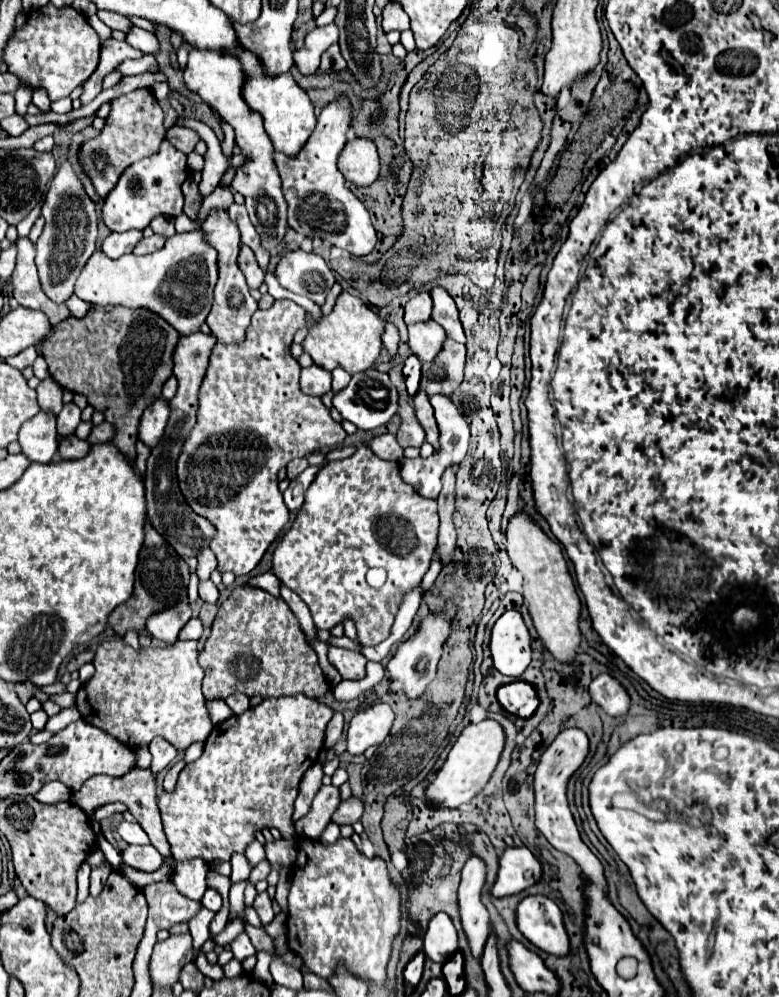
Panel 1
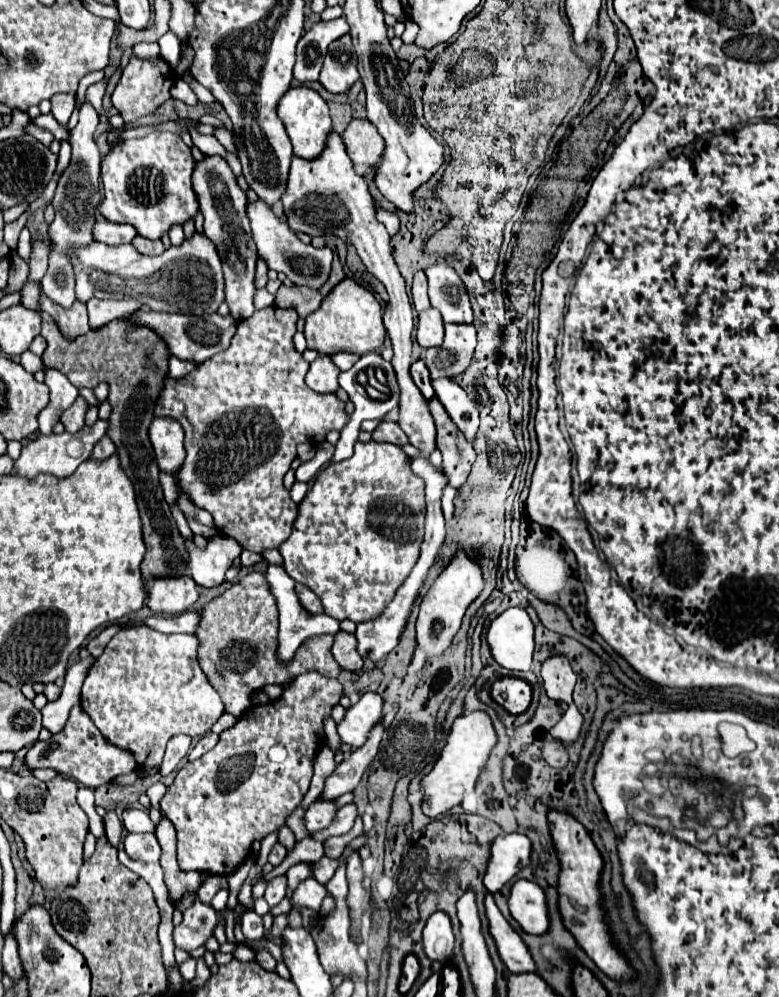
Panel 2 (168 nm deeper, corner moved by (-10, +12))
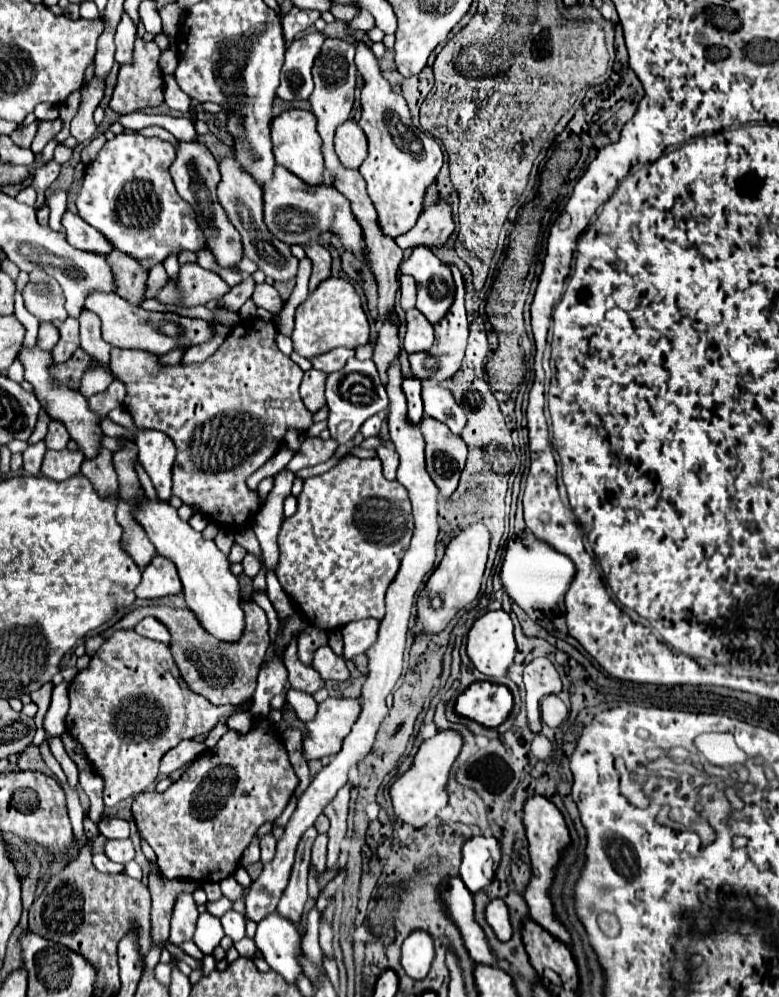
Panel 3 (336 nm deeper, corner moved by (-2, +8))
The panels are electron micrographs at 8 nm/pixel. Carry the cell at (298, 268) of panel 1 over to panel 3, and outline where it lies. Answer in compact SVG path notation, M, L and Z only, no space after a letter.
M232 156L220 162L220 172L222 172L222 180L218 184L218 200L224 206L230 222L238 228L242 236L246 258L250 258L252 262L258 262L258 270L262 270L274 282L294 280L298 274L298 258L290 252L290 246L270 236L270 232L266 230L266 224L262 218L262 186L256 180L252 180L246 172L242 172Z

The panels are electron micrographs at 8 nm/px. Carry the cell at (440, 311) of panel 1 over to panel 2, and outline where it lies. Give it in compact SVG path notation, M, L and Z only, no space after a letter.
M434 264L428 266L424 272L428 278L430 304L442 314L442 320L454 324L470 324L472 322L470 298L456 270L448 264Z

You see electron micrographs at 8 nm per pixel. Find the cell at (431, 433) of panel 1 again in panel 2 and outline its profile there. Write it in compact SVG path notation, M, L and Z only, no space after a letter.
M432 398L428 402L428 406L430 406L432 418L436 422L438 450L442 452L442 458L444 458L446 478L454 488L460 488L470 474L476 452L474 452L472 444L464 438L464 434L458 430L458 426L454 426L454 422L450 422L450 416L440 406L438 398Z

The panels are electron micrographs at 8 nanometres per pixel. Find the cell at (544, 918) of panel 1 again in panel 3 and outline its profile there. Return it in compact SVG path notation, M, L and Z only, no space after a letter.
M500 898L492 900L486 906L486 920L494 928L494 932L500 940L512 938L512 922L510 922L510 912L508 912L506 902L502 902Z

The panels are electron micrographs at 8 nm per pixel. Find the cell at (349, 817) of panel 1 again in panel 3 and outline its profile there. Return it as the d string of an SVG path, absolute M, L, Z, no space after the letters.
M318 834L314 846L312 846L312 866L322 876L324 864L326 864L326 846L328 846L328 834Z

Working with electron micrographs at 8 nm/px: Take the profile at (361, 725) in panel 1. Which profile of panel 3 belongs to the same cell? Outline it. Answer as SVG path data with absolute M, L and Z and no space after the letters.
M328 698L318 706L318 714L308 722L308 736L304 738L304 758L336 756L342 740L350 734L360 714L360 700Z

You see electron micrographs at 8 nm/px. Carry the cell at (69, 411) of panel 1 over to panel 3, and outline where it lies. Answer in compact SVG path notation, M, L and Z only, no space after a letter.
M50 420L48 434L46 434L46 446L50 450L64 450L68 440L70 440L70 434L68 434L66 426L62 426L62 422L52 422Z

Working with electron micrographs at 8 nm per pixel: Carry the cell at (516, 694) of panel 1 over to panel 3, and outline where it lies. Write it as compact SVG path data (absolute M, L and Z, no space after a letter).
M474 682L456 700L456 712L488 728L500 726L514 708L512 692L494 682Z

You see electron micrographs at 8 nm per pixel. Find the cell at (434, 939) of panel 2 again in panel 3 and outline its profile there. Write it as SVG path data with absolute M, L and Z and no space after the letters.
M414 930L402 944L402 966L414 980L430 972L434 960L434 940L426 930Z

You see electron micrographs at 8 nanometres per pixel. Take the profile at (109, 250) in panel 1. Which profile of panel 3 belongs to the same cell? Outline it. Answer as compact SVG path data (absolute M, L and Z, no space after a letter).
M66 210L66 214L62 216L62 226L66 230L66 240L72 246L78 246L80 250L88 250L88 252L110 254L112 250L110 242L106 242L106 238L102 238L102 234L98 234L98 230L94 230L78 214Z

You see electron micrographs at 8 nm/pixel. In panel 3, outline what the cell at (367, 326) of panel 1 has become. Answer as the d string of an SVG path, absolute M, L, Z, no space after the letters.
M342 278L324 280L298 308L296 308L296 326L292 332L294 350L304 358L314 358L316 354L326 354L338 346L358 348L368 344L370 326L366 312L362 308L362 300L354 286Z

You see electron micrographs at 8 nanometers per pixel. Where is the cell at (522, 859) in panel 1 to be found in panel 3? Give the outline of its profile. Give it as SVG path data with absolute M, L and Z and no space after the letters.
M476 836L468 840L462 848L462 864L460 864L460 878L472 890L472 894L484 890L494 874L484 874L484 866L496 868L500 862L500 842L494 836Z

